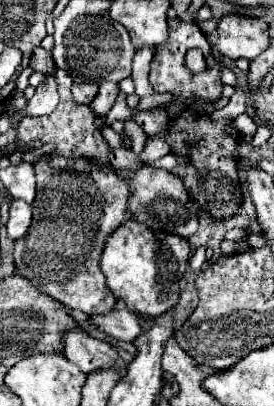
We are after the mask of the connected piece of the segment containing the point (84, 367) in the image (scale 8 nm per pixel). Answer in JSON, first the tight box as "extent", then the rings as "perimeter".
{"extent":[64,330,126,378],"perimeter":[[[72,330],[66,334],[64,356],[86,374],[96,370],[106,370],[106,368],[118,368],[122,372],[120,378],[126,376],[126,362],[116,352],[116,348],[80,330]]]}

